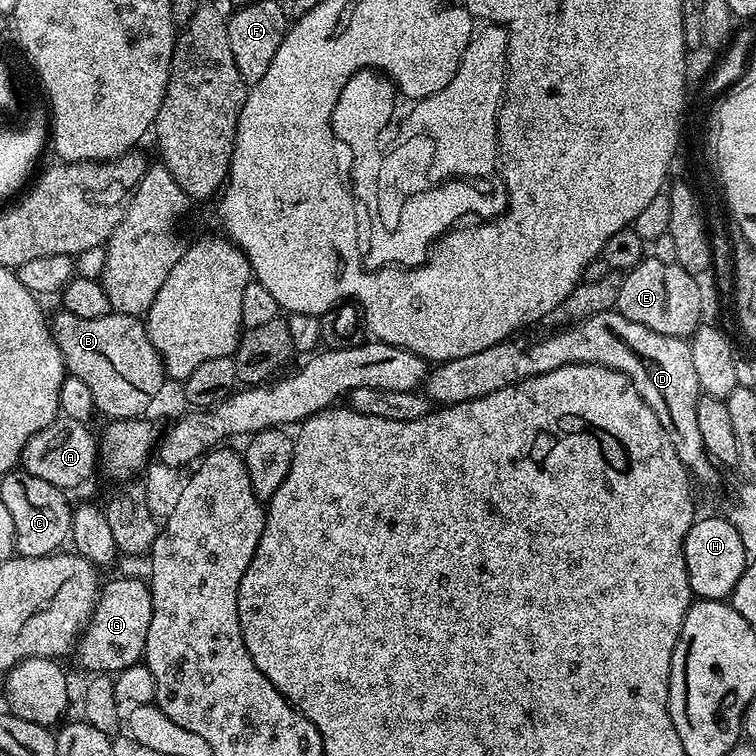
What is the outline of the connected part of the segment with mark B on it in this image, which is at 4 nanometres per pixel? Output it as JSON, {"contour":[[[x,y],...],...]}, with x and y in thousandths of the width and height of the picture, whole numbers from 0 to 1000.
{"contour":[[[152,410],[142,413],[135,421],[103,421],[103,415],[97,413],[75,413],[75,418],[70,417],[66,423],[69,446],[82,468],[86,488],[98,500],[108,500],[108,505],[119,516],[128,546],[134,552],[143,550],[144,557],[189,552],[194,546],[190,544],[205,532],[206,522],[220,509],[217,480],[209,463],[204,463],[204,452],[198,452],[192,425],[187,419]]]}

